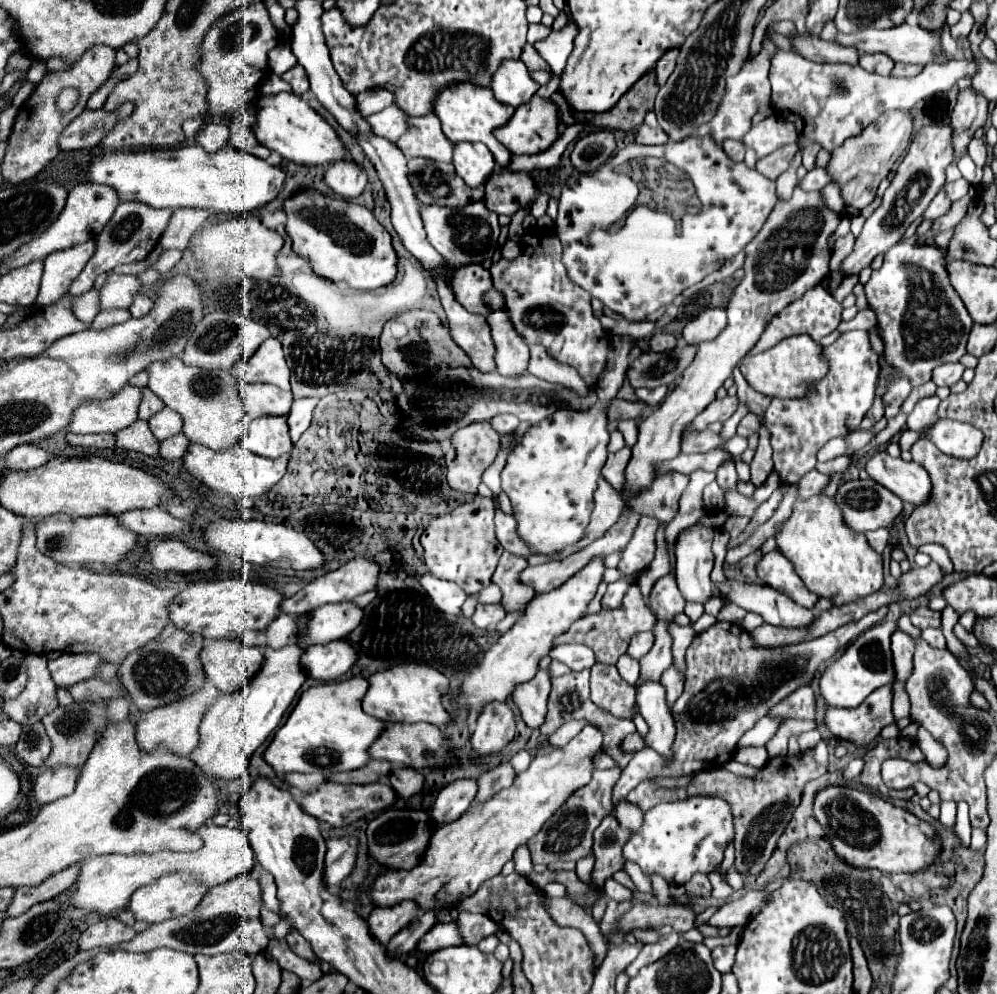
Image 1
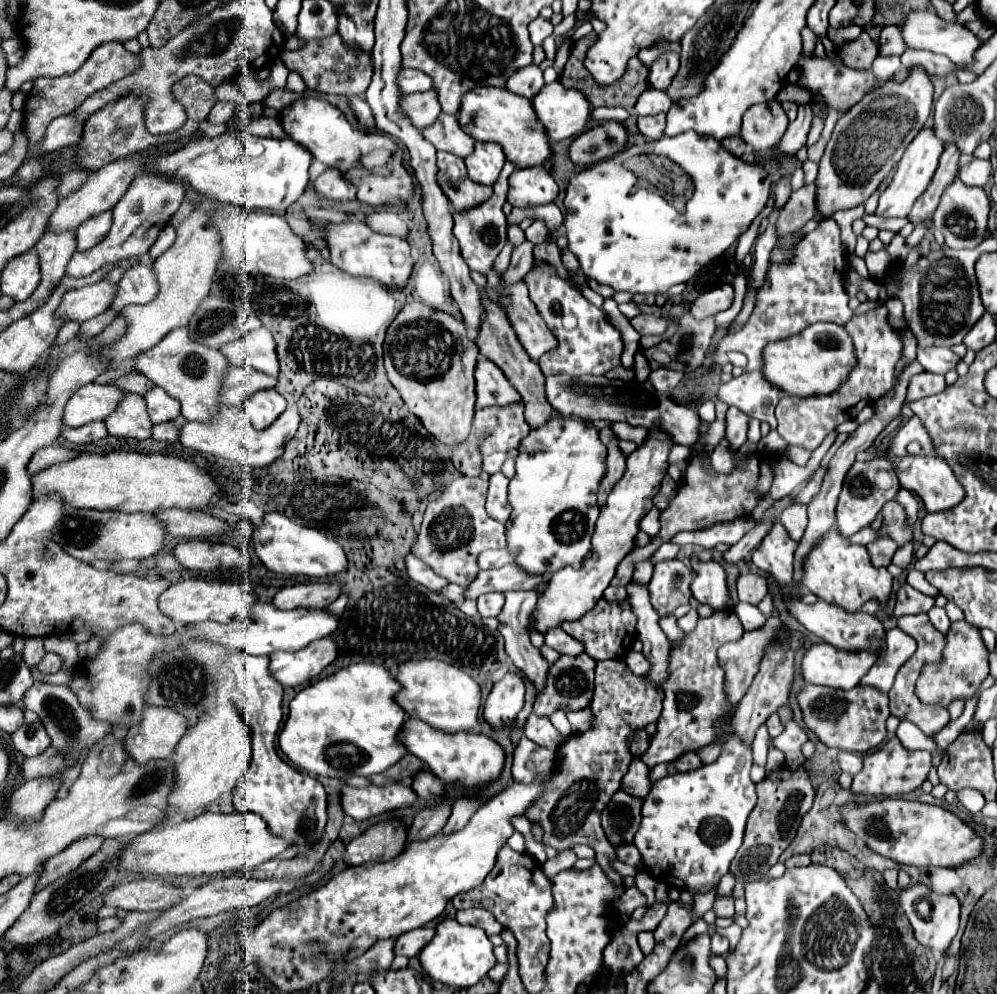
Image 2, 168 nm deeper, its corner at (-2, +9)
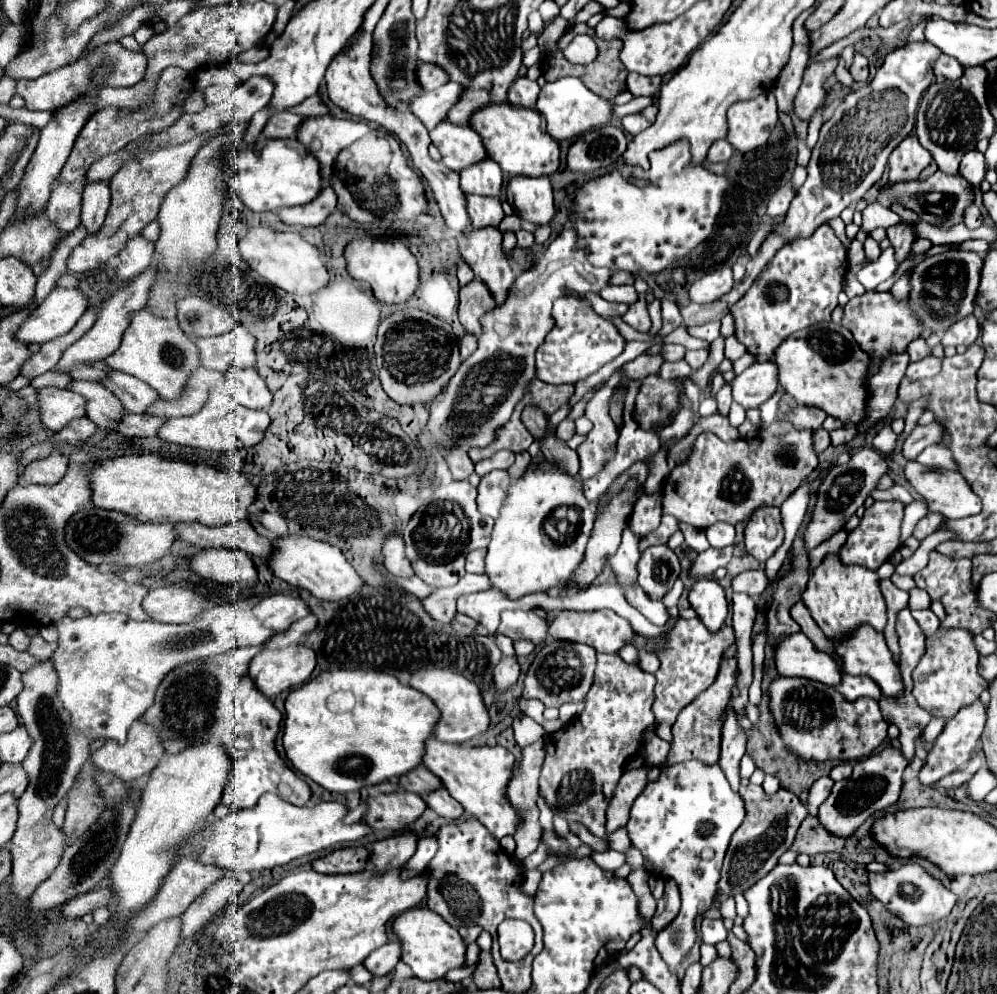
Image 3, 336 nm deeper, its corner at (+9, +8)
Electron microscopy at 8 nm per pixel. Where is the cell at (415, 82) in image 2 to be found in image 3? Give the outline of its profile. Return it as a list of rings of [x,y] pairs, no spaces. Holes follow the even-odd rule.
[[[431,63],[419,65],[415,71],[415,77],[417,77],[417,83],[423,91],[433,91],[449,81],[449,79],[445,79],[445,71],[441,71],[439,67],[433,67]]]

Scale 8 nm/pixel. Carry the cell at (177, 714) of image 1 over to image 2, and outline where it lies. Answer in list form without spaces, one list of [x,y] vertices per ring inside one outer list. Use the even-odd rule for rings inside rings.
[[[146,706],[142,722],[128,730],[124,750],[138,764],[150,760],[166,760],[174,754],[176,742],[186,732],[186,718],[172,708]]]

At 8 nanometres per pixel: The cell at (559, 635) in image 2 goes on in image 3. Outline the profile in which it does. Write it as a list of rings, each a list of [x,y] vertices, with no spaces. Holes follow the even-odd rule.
[[[503,611],[497,631],[511,639],[527,639],[533,645],[545,645],[549,639],[547,621],[525,611]]]

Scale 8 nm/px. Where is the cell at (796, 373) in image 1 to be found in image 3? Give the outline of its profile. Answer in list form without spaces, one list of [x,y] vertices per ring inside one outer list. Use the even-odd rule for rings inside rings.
[[[833,321],[815,323],[789,335],[775,349],[771,361],[779,369],[779,385],[797,401],[797,405],[819,407],[845,425],[857,425],[865,417],[869,355],[857,347],[849,329]]]

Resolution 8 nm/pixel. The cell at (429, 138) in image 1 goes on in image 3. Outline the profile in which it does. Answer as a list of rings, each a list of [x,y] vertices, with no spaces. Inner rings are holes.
[[[443,119],[433,131],[429,131],[429,137],[431,143],[441,151],[443,163],[453,171],[461,171],[463,167],[487,157],[487,151],[473,129],[453,125],[447,119]]]

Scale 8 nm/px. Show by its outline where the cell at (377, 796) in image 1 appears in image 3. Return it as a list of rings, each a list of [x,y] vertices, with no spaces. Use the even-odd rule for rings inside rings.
[[[407,791],[367,797],[363,823],[375,831],[401,831],[411,825],[427,807],[425,801]]]

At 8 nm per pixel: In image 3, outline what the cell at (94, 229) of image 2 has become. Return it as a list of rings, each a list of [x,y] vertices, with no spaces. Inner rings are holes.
[[[109,183],[87,185],[83,191],[81,227],[85,227],[89,235],[95,235],[105,221],[107,209],[109,209]]]

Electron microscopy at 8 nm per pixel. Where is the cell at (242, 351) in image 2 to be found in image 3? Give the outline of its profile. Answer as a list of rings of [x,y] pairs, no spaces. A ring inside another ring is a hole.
[[[237,325],[227,335],[197,339],[195,345],[199,347],[205,369],[223,373],[233,365],[255,369],[255,337],[243,325]]]

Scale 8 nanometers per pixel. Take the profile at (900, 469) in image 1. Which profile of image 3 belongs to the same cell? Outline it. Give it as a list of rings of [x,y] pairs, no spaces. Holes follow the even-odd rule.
[[[909,461],[905,465],[905,479],[913,485],[913,489],[919,493],[919,497],[927,503],[929,511],[941,513],[945,519],[961,519],[961,517],[969,517],[969,515],[975,515],[981,511],[979,497],[971,491],[969,483],[965,483],[965,479],[959,471],[929,469],[917,461]]]

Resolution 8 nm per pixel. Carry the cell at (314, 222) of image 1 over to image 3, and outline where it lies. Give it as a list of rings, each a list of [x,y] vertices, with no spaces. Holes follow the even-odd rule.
[[[359,239],[351,241],[345,247],[347,273],[353,279],[367,281],[373,295],[385,303],[403,303],[417,289],[417,259],[409,247],[401,241],[383,241],[383,239]]]

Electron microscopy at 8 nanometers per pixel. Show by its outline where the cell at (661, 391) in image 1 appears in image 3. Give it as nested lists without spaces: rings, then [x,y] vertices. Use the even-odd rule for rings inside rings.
[[[675,361],[675,363],[663,363],[659,369],[661,379],[685,379],[691,375],[691,367],[687,361]]]

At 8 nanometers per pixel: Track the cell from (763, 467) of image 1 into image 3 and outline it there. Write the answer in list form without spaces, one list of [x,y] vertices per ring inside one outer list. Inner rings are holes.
[[[753,363],[733,381],[729,381],[733,389],[733,401],[745,409],[759,409],[773,393],[777,391],[777,365],[767,363]]]

